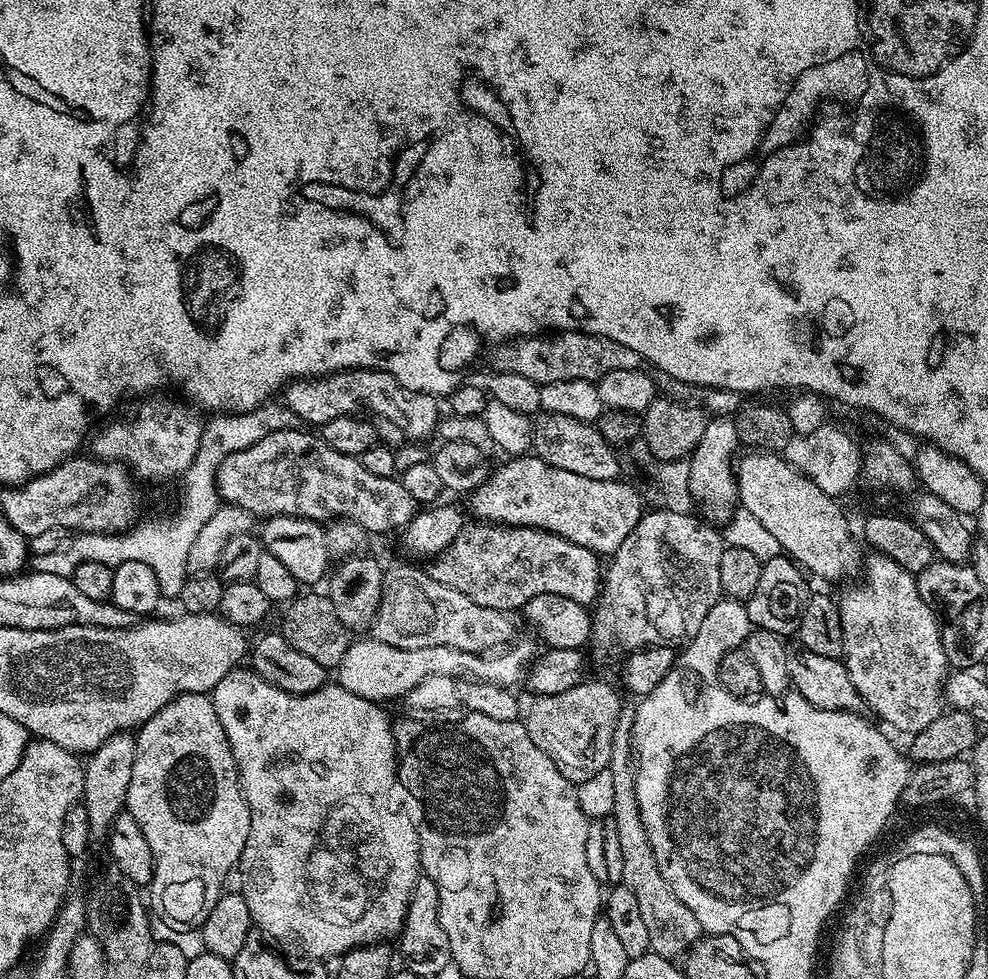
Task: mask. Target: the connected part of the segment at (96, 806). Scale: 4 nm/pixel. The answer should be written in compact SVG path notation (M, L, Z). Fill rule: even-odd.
M119 732L102 746L98 746L87 757L84 764L84 794L82 803L86 806L86 818L90 818L90 834L93 841L107 841L114 818L125 811L130 790L130 774L134 774L136 757L136 736L132 732Z

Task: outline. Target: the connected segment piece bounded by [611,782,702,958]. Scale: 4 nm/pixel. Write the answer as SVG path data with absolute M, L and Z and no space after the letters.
M618 782L614 786L616 801L611 819L616 820L614 835L618 838L620 854L620 876L626 887L632 891L634 911L642 918L648 935L648 947L659 956L683 957L684 953L700 939L702 929L698 918L690 914L687 904L676 897L676 890L668 882L668 877L656 862L656 855L648 843L648 833L636 804L636 789L631 783Z

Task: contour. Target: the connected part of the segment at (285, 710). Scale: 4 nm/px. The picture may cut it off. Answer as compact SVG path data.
M240 671L228 672L226 678L222 678L222 682L212 688L210 695L228 745L238 762L238 775L250 810L250 834L240 855L238 888L246 898L246 906L250 906L253 925L259 931L261 928L265 937L273 936L280 944L297 944L306 955L316 960L324 960L327 956L343 957L351 948L361 948L363 944L391 941L391 936L393 939L404 927L404 915L408 912L416 879L422 874L418 828L404 820L392 820L392 800L388 795L398 781L396 739L392 737L393 721L388 721L379 703L358 698L358 694L350 694L350 690L339 686L325 686L305 696L295 696L286 690L278 690L278 686L270 686L270 682L262 679L257 672Z

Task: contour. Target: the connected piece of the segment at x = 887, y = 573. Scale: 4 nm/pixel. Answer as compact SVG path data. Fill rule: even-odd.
M872 554L869 557L862 564L864 581L857 588L846 589L840 596L840 604L838 600L834 608L840 626L842 663L863 707L868 707L877 721L885 720L900 732L915 734L927 721L942 713L942 693L950 665L942 650L938 622L930 606L926 606L918 594L915 575L885 556Z

